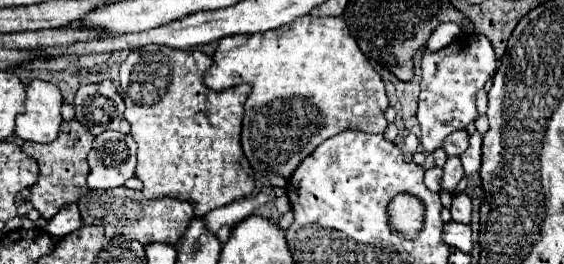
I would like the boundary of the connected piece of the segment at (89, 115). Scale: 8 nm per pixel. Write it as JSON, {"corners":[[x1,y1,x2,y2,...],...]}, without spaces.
{"corners":[[110,80,82,86,74,100,76,120,94,136,106,130,130,134,130,124,124,118,124,102]]}

